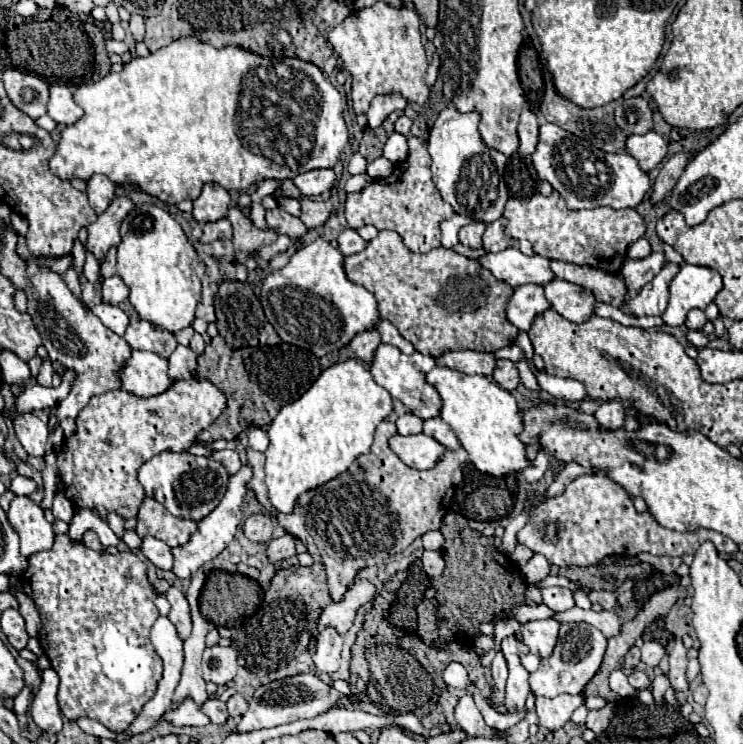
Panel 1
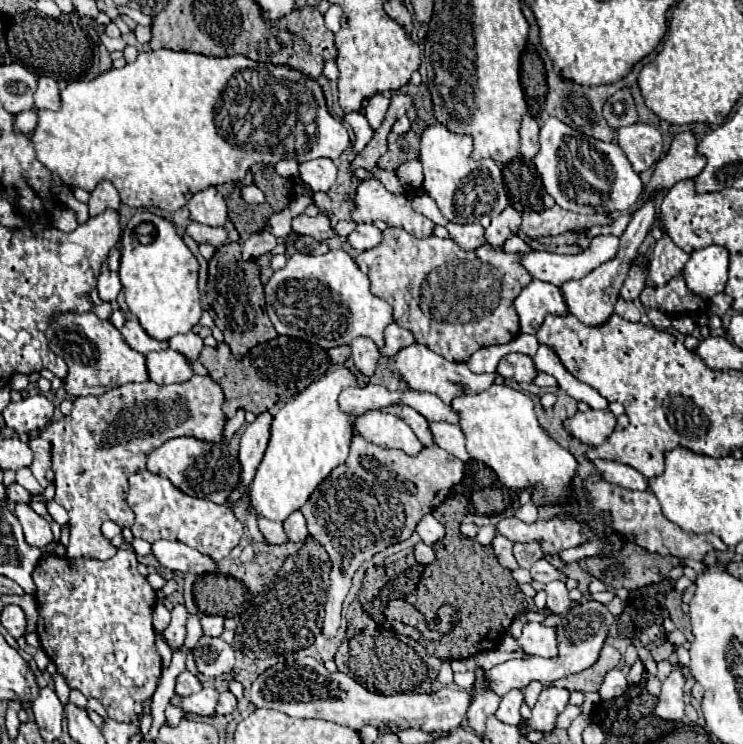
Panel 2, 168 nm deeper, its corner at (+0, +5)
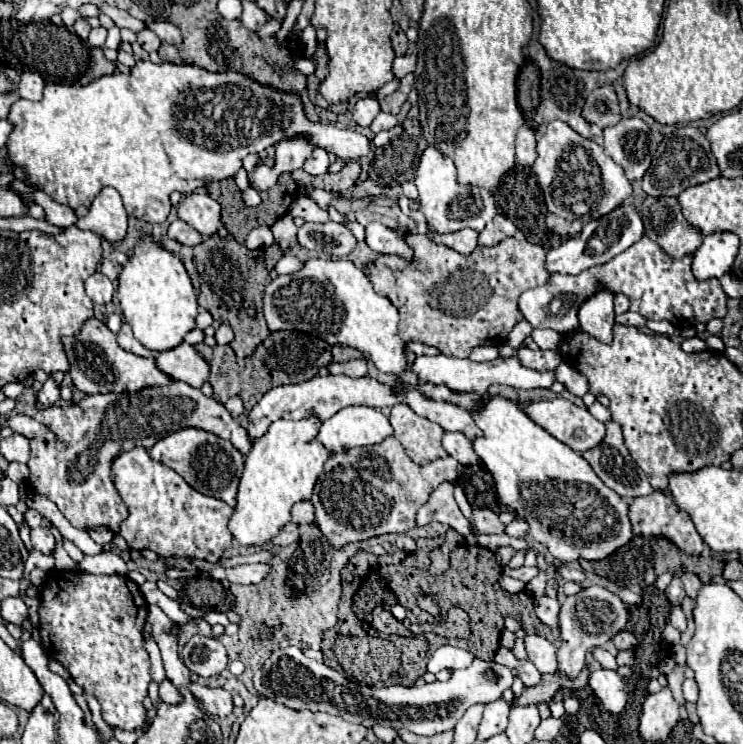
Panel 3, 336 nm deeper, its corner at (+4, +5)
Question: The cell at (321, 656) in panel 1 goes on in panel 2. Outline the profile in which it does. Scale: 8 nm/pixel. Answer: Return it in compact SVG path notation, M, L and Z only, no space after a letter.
M361 435L353 437L349 459L335 467L301 507L309 535L323 545L331 559L323 621L323 633L327 637L335 637L339 631L343 601L361 563L385 551L389 545L409 539L417 523L439 507L449 489L461 479L463 463L437 445L425 447L417 457L409 457L399 449L383 449Z

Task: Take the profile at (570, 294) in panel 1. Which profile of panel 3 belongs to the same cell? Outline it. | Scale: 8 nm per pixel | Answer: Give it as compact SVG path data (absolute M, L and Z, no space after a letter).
M599 291L591 299L587 299L579 309L581 329L601 343L611 343L613 339L613 325L615 325L613 297L615 295L609 291Z

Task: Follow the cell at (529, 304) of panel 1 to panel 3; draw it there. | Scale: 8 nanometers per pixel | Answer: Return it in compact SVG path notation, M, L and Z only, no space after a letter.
M643 235L637 243L633 243L627 251L623 251L609 263L589 267L579 275L551 275L545 285L525 291L519 297L519 307L533 327L571 335L579 331L577 309L601 289L609 289L613 295L627 295L631 301L631 311L637 311L645 319L653 321L665 319L677 329L695 327L695 323L707 323L715 317L723 319L727 313L727 295L719 279L697 281L691 271L691 255L673 259L647 235Z

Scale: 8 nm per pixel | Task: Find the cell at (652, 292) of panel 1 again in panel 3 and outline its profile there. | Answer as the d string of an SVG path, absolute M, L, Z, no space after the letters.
M647 197L641 207L641 217L645 235L677 259L697 251L703 243L703 233L683 217L677 197Z

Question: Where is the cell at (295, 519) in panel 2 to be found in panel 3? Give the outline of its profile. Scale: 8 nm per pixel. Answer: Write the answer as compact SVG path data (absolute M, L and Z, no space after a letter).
M299 501L293 505L293 521L297 525L301 523L313 523L313 517L315 517L315 507L311 501Z

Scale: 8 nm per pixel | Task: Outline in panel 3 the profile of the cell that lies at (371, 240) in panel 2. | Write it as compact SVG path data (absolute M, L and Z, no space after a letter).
M369 223L367 227L367 245L383 255L397 255L407 261L413 261L413 249L407 245L407 241L393 229L381 225L381 223Z

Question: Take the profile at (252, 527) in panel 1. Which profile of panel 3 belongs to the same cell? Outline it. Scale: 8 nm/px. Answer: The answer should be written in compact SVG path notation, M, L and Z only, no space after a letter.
M287 523L281 531L281 535L277 535L277 539L273 539L273 545L287 547L295 541L299 541L299 527L297 527L297 523Z

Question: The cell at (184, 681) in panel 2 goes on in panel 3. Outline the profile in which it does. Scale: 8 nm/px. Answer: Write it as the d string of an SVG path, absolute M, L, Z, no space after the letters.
M191 683L191 691L193 691L193 695L197 695L197 699L203 703L207 713L213 715L213 717L225 717L225 715L229 715L233 711L231 693L221 689L221 687L211 689L211 687Z

